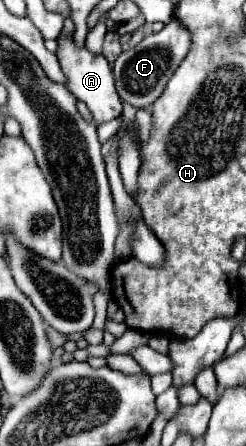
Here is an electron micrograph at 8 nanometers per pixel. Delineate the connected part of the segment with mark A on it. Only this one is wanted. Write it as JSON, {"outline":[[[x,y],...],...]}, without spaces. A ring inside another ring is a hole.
{"outline":[[[68,38],[68,40],[60,40],[58,60],[60,60],[60,68],[62,68],[62,72],[68,80],[68,90],[76,96],[76,100],[80,100],[88,106],[88,110],[94,116],[96,126],[100,126],[104,122],[110,122],[110,120],[114,120],[122,114],[122,102],[120,102],[120,96],[114,88],[112,70],[110,70],[108,62],[102,54],[98,56],[98,54],[88,52],[86,48],[76,48],[72,38]]]}

